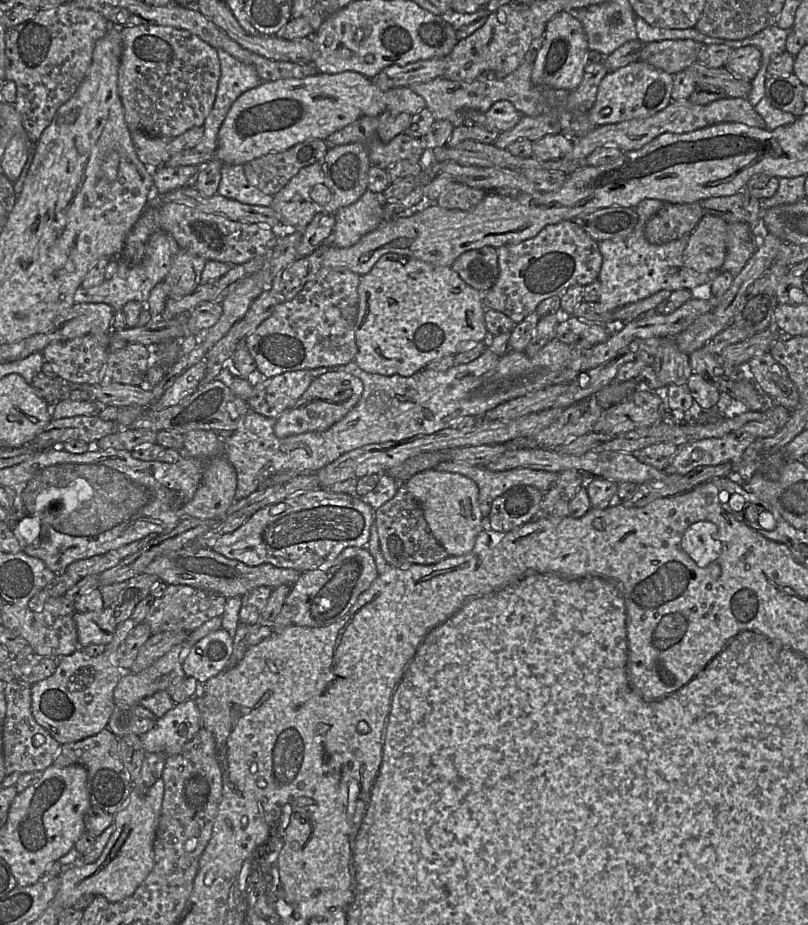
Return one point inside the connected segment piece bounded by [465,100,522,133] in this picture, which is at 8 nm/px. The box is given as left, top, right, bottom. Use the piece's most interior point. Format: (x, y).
(502, 116)

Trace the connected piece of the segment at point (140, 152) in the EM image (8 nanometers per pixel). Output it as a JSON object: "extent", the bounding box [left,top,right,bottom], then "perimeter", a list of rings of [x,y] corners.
{"extent":[130,131,170,170],"perimeter":[[[141,131],[130,132],[138,158],[151,170],[165,165],[170,155],[167,145],[170,138],[151,137]]]}

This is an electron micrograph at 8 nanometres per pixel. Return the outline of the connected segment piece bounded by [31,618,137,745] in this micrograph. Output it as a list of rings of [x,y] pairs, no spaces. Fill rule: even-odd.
[[[127,619],[117,626],[113,640],[101,655],[90,657],[80,648],[59,658],[51,677],[31,685],[33,717],[61,745],[94,736],[107,728],[115,706],[114,689],[121,678],[117,650],[136,625],[133,619]]]

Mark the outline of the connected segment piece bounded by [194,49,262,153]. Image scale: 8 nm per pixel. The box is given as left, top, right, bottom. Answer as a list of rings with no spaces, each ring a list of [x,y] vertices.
[[[217,49],[221,76],[216,98],[205,119],[203,136],[194,147],[202,153],[214,153],[217,148],[218,132],[232,104],[249,89],[262,83],[254,67],[246,65],[222,49]]]

